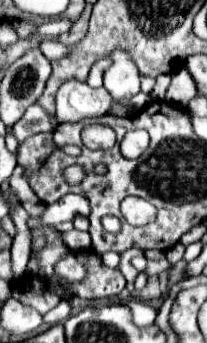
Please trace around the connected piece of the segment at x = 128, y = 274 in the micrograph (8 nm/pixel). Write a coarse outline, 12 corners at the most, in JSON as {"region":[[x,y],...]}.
{"region":[[131,248],[120,254],[119,270],[127,282],[133,282],[137,270],[131,264],[143,251]]}

